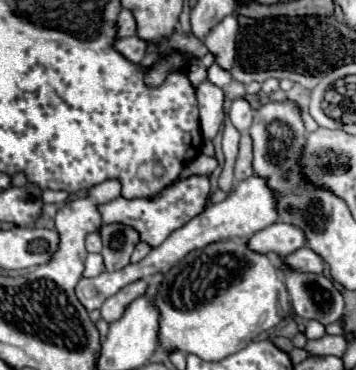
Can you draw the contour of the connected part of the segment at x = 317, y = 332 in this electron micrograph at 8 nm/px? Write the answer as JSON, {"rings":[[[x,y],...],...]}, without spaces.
{"rings":[[[308,321],[306,323],[306,337],[308,339],[320,339],[325,334],[325,328],[320,321]]]}

